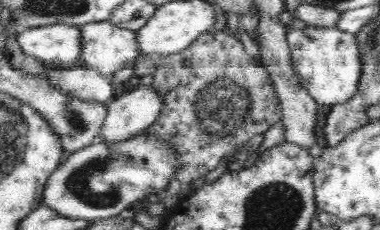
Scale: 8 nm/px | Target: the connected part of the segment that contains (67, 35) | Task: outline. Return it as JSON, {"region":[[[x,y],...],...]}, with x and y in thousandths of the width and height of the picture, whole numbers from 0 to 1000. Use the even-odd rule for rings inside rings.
{"region":[[[134,100],[113,117],[50,130],[45,187],[66,239],[82,239],[150,300],[200,291],[216,248],[216,109],[176,100]]]}

